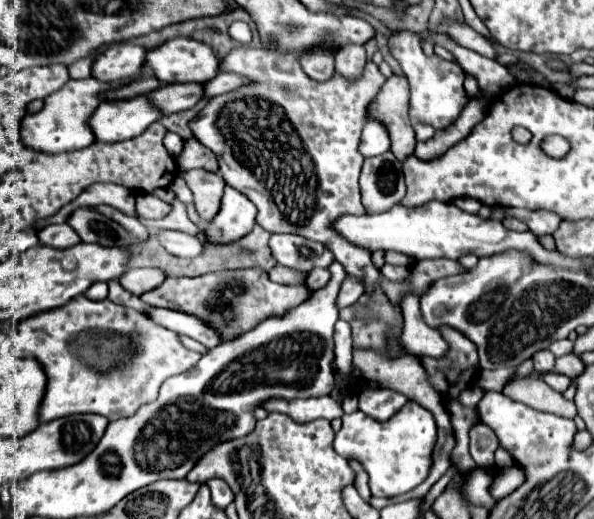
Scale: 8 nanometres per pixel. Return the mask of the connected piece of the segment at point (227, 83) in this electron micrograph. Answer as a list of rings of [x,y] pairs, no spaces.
[[[219,73],[211,81],[203,83],[203,97],[211,99],[215,95],[223,95],[227,91],[237,89],[241,83],[247,83],[247,79],[243,79],[243,77],[235,75],[235,73]]]

